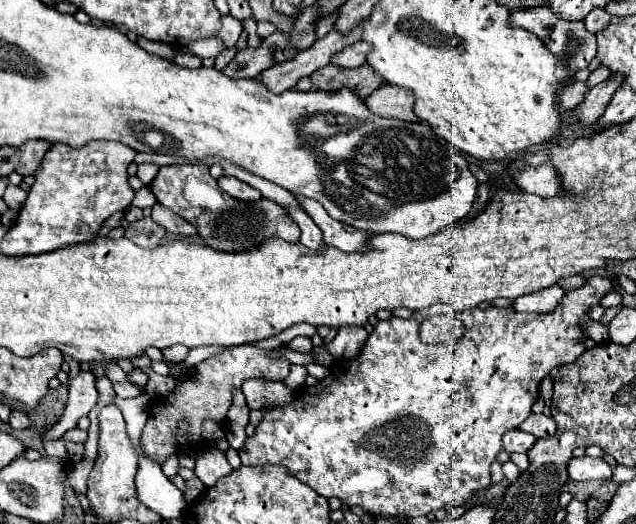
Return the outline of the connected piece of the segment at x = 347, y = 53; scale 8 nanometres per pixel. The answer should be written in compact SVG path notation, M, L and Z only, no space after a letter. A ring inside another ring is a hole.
M357 41L357 43L345 47L343 51L339 51L339 53L331 59L331 63L337 65L337 67L359 67L359 65L365 63L365 57L367 57L369 51L371 51L371 45L369 45L369 43Z

